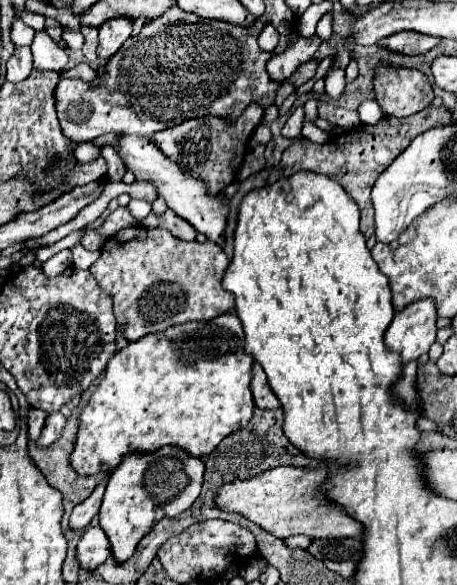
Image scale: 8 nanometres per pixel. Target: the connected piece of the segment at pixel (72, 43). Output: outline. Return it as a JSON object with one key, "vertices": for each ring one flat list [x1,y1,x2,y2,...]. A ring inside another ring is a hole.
{"vertices":[[64,30,62,38,68,44,68,48,72,48,72,50,82,50,82,46,84,46,84,36,80,32,66,32]]}

